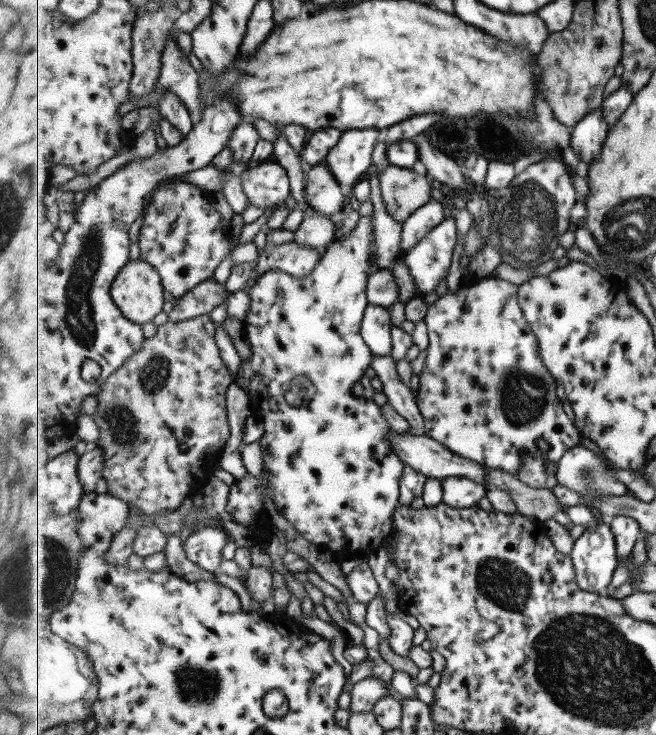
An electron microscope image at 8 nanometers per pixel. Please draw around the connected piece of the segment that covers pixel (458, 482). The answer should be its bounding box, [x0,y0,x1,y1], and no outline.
[442,477,487,509]

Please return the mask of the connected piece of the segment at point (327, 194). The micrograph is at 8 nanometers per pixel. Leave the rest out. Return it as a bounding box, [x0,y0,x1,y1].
[304,162,347,216]

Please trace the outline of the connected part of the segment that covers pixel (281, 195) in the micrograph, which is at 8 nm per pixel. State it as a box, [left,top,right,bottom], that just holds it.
[241,161,292,209]

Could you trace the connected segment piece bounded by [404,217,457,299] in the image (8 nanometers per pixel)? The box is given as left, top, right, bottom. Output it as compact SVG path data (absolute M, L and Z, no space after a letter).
M455 218L445 219L439 226L436 226L426 237L415 246L413 250L405 254L404 260L407 264L411 275L414 278L416 295L421 299L425 294L433 292L441 278L449 272L451 268L451 258L455 256L453 250L457 248L457 223Z

